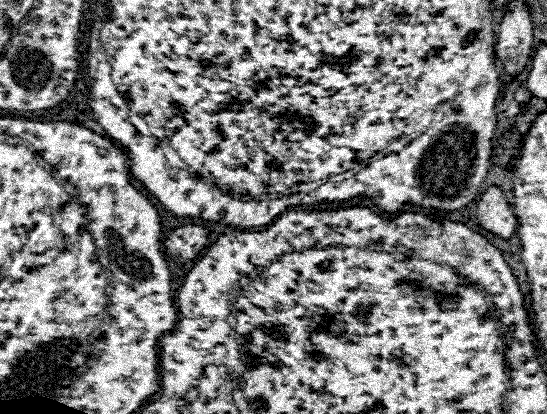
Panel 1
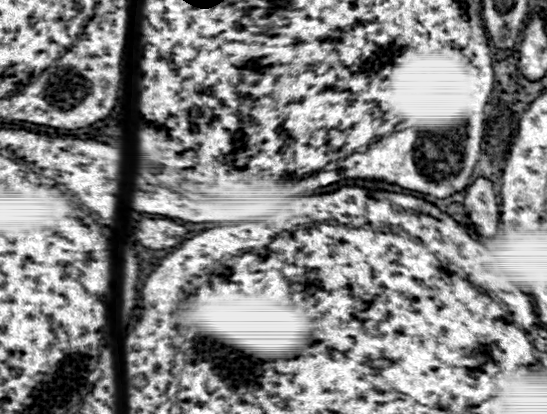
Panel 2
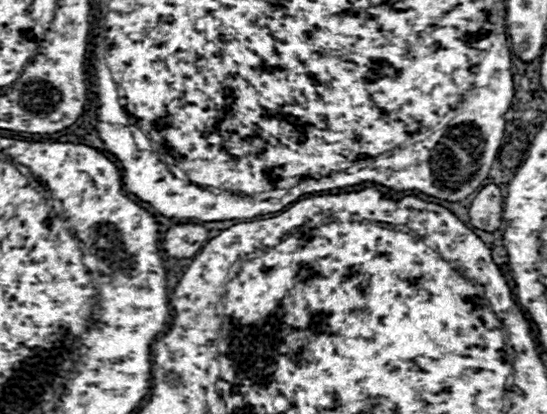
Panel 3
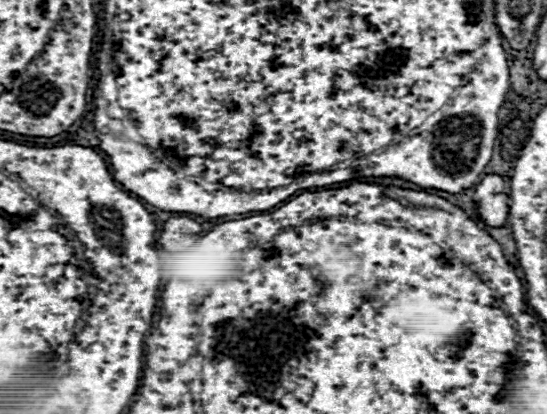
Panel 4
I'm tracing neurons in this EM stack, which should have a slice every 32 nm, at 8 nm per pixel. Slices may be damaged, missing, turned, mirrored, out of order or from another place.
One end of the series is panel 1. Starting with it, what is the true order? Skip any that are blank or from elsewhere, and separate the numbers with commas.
1, 3, 2, 4

